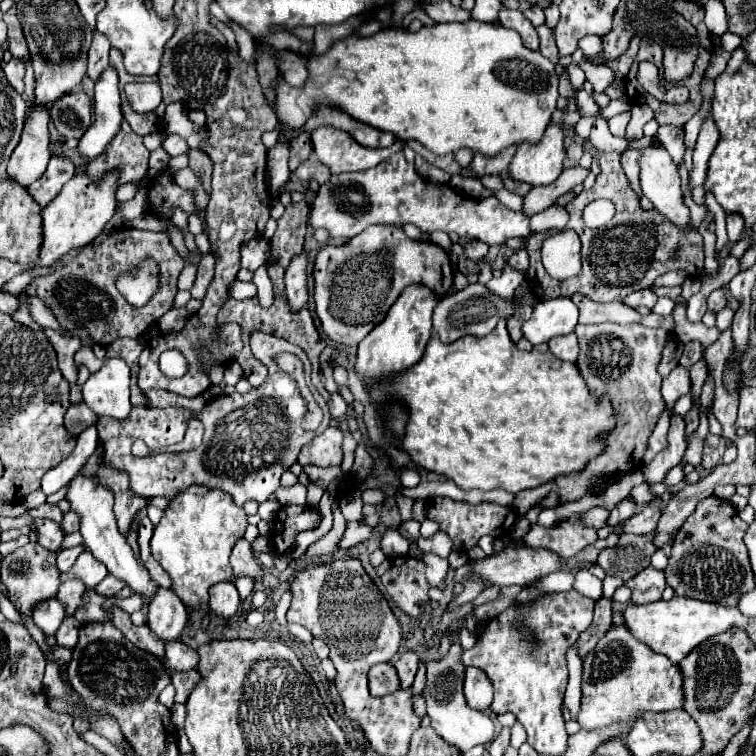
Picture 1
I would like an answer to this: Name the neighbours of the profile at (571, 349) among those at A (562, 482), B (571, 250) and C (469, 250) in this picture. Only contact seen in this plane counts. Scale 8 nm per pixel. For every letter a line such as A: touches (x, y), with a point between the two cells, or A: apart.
A: touches (577, 345)
B: apart
C: apart

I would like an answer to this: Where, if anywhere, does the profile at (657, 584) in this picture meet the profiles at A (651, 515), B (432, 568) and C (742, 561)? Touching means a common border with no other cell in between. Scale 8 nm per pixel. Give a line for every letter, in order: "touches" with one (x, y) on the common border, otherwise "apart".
A: apart
B: apart
C: touches (665, 577)

